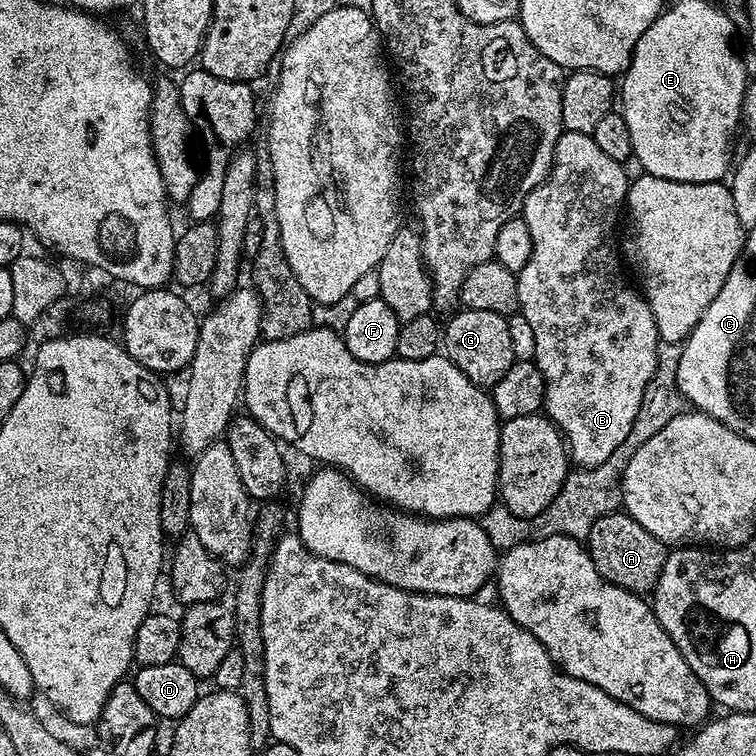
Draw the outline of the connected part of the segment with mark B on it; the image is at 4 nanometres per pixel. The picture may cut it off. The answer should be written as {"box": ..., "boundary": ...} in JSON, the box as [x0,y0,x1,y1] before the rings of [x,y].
{"box":[516,131,662,469],"boundary":[[[563,131],[554,146],[552,171],[549,172],[548,179],[543,180],[524,199],[522,218],[526,222],[526,226],[530,226],[532,253],[530,254],[530,262],[526,262],[526,266],[522,266],[522,270],[516,278],[518,282],[518,302],[520,303],[519,315],[524,316],[526,322],[530,322],[530,327],[534,330],[535,361],[538,370],[542,370],[544,375],[543,411],[548,419],[553,420],[556,427],[560,429],[568,446],[571,463],[577,469],[593,468],[602,462],[606,462],[606,458],[610,458],[610,454],[614,454],[614,450],[618,450],[618,446],[622,446],[622,442],[626,442],[626,434],[630,434],[630,426],[634,426],[634,418],[638,418],[638,410],[642,406],[646,386],[650,382],[650,378],[654,378],[656,350],[662,343],[658,334],[658,326],[654,322],[654,314],[650,310],[647,300],[635,287],[632,287],[633,289],[627,288],[620,281],[624,276],[625,269],[622,267],[622,260],[618,255],[618,236],[617,233],[616,236],[612,233],[612,227],[616,223],[618,223],[617,225],[621,223],[622,209],[625,207],[628,195],[630,176],[627,176],[624,171],[626,171],[625,165],[614,162],[614,158],[606,158],[605,152],[598,147],[598,142],[594,142],[591,134]]]}

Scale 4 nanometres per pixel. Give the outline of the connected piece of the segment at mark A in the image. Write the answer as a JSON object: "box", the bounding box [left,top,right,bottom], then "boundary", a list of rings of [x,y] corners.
{"box":[586,510,669,594],"boundary":[[[613,510],[598,518],[598,522],[590,526],[586,547],[598,574],[602,574],[606,582],[637,594],[651,593],[656,587],[669,554],[669,549],[662,541],[654,538],[650,530],[646,530],[623,510]]]}

